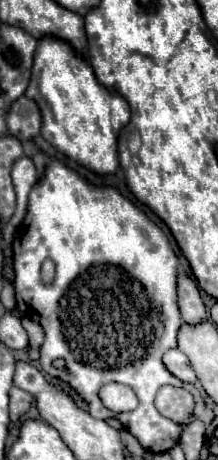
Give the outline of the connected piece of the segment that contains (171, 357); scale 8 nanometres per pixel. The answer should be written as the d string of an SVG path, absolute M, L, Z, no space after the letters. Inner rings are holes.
M170 349L166 355L164 355L164 365L166 365L166 369L172 373L172 375L176 375L178 379L182 379L182 381L186 381L186 383L196 383L196 373L194 373L194 369L190 367L190 363L188 363L188 357L180 351L180 349Z

